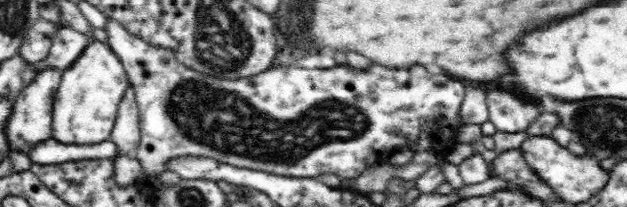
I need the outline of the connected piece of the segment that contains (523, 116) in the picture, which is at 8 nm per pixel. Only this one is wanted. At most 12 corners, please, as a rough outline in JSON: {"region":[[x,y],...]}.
{"region":[[489,91],[489,119],[523,133],[539,107],[509,91]]}

